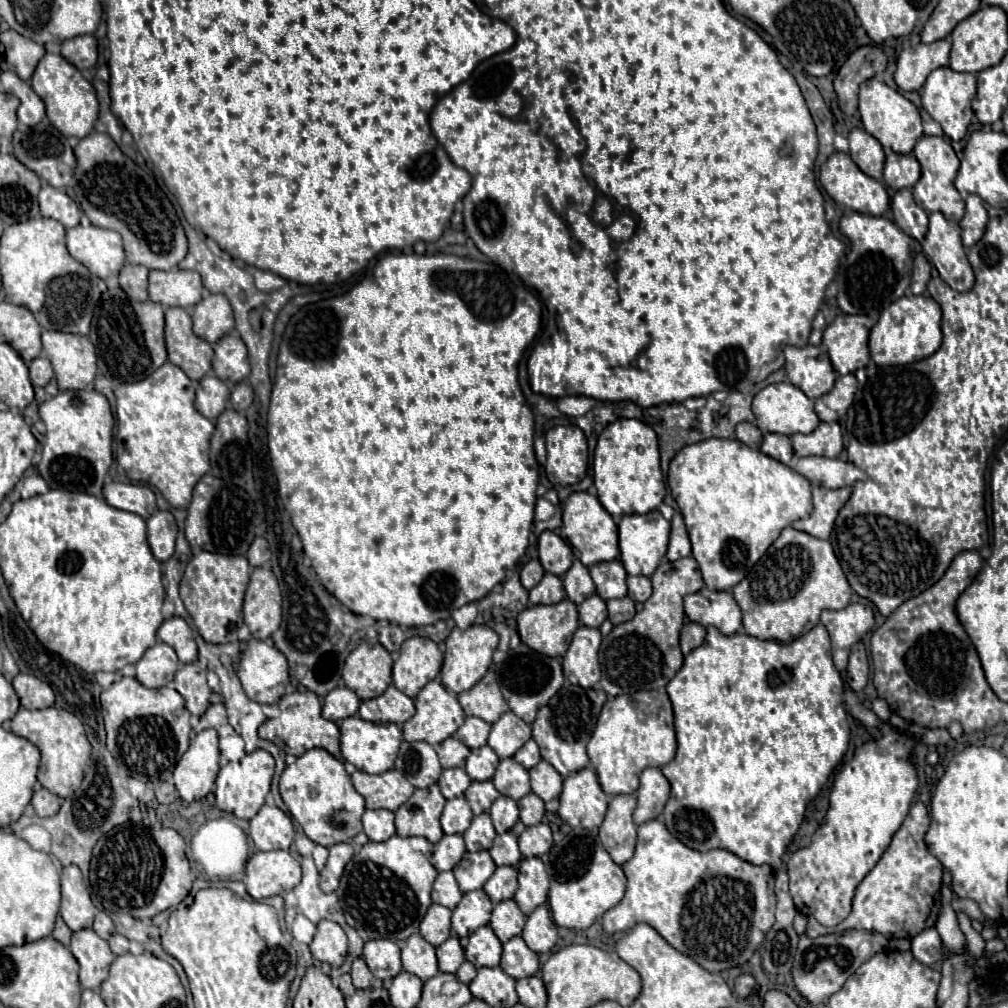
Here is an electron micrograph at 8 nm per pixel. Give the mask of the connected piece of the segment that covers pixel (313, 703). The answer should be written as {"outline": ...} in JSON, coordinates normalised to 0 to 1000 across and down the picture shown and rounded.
{"outline":[[[295,685],[291,688],[283,688],[275,696],[275,702],[277,702],[277,710],[267,712],[257,720],[257,732],[271,736],[273,740],[277,740],[279,744],[291,750],[299,750],[309,742],[322,742],[324,746],[336,752],[336,722],[332,716],[322,714],[318,710],[318,694],[313,687]]]}

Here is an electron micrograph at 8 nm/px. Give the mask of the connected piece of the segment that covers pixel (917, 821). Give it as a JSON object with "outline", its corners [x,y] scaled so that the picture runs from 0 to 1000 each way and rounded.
{"outline":[[[908,796],[900,812],[896,813],[894,821],[886,827],[886,833],[872,851],[870,859],[850,879],[846,905],[828,921],[818,921],[807,908],[803,908],[799,927],[803,931],[811,931],[824,925],[854,921],[854,923],[868,923],[880,931],[906,931],[914,923],[928,919],[934,901],[936,859],[928,849],[922,847],[916,835],[920,821],[922,821],[922,806],[914,796]]]}

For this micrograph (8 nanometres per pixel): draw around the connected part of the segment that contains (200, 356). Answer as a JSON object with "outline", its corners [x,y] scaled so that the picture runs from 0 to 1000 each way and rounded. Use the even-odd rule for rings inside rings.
{"outline":[[[182,306],[164,308],[164,341],[168,359],[178,363],[189,377],[199,377],[209,367],[211,345],[189,327],[189,313]]]}

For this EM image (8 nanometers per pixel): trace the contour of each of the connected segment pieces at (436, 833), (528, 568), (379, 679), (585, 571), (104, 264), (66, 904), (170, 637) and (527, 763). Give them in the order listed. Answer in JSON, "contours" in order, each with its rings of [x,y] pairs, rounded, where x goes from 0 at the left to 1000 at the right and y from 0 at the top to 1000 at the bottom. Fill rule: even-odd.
{"contours":[[[[434,778],[424,784],[412,784],[410,790],[392,806],[392,819],[396,829],[420,829],[426,835],[436,835],[439,829],[436,810],[439,806],[441,792]]],[[[529,554],[529,556],[525,556],[525,558],[517,563],[517,579],[519,579],[523,585],[527,585],[527,583],[537,575],[539,569],[541,569],[541,565],[539,565],[537,558]]],[[[358,637],[342,655],[342,681],[358,694],[372,692],[388,679],[388,661],[388,649],[378,639]]],[[[568,556],[568,562],[563,565],[563,569],[557,575],[563,587],[563,593],[568,595],[570,599],[576,599],[576,595],[590,589],[590,579],[584,571],[584,563],[578,562],[574,556]]],[[[74,224],[66,228],[68,252],[98,276],[116,274],[124,262],[122,240],[114,228],[98,224]]],[[[64,859],[61,867],[61,911],[74,925],[80,921],[90,921],[96,901],[82,877],[80,863],[76,859]]],[[[178,611],[166,613],[156,625],[156,633],[164,639],[172,639],[172,645],[176,647],[182,659],[195,655],[195,639],[191,635],[191,627],[188,619],[182,613]]],[[[525,734],[525,736],[521,736],[521,738],[511,746],[509,752],[511,752],[517,760],[521,760],[521,762],[525,764],[525,762],[529,762],[529,760],[537,754],[537,748],[535,748],[533,738],[531,738],[529,734]]]]}

